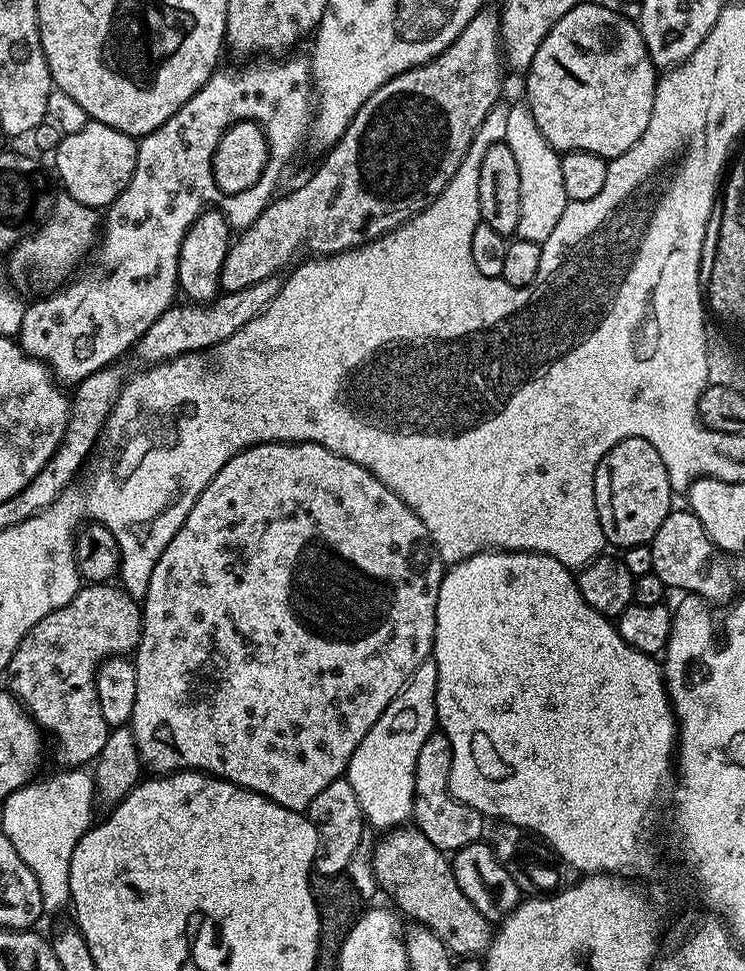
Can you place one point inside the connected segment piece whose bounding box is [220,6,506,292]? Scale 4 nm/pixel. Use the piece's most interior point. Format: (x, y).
(406, 142)

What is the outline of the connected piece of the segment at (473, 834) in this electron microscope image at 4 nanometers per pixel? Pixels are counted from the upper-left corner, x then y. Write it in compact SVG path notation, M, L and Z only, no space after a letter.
M437 730L422 742L422 750L418 750L418 762L414 766L414 802L412 803L412 820L438 850L445 854L455 854L460 848L478 843L484 835L486 817L474 806L466 806L466 802L458 802L452 796L448 783L450 782L450 766L452 765L452 747Z

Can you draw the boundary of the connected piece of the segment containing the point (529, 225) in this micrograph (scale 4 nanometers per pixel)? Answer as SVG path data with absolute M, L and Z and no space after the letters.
M527 103L512 104L506 118L506 138L502 141L513 151L517 163L519 190L521 191L521 213L516 227L517 237L535 244L544 243L558 228L558 220L570 202L562 179L561 155L546 142L534 120Z

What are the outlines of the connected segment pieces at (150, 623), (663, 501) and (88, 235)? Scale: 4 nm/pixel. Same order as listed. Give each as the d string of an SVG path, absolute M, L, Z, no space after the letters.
M255 444L253 448L242 450L234 458L230 458L230 462L226 462L226 466L222 466L222 470L218 470L218 474L214 474L214 478L206 486L206 490L202 490L202 494L194 502L190 514L186 514L186 522L182 522L178 534L174 534L174 538L170 538L166 550L162 550L162 554L154 566L154 574L150 574L150 586L142 598L140 644L134 653L134 663L138 674L138 698L134 698L134 714L130 721L141 765L147 771L149 768L149 773L152 774L207 772L209 776L229 780L232 784L262 794L267 800L273 800L278 806L286 806L295 812L304 812L314 798L322 790L325 790L326 786L347 773L350 758L354 754L354 750L358 750L358 742L362 742L362 738L366 738L366 734L374 726L374 722L378 722L378 718L386 710L386 706L390 706L392 699L404 691L404 685L418 669L419 664L431 657L434 626L436 625L438 586L442 582L445 571L446 565L436 553L436 547L432 544L432 539L422 518L418 518L418 514L414 514L414 510L410 510L410 506L406 506L406 502L402 502L402 498L398 498L398 494L394 494L394 490L390 490L377 476L370 474L370 470L358 466L358 462L350 462L350 458L342 458L338 454L326 450L326 446L321 444Z
M626 438L618 442L598 462L594 474L594 498L604 539L609 545L617 544L620 550L633 548L652 541L658 526L673 511L674 489L666 474L658 450L642 438Z
M64 194L61 197L61 200L59 197L55 201L48 219L32 235L25 236L15 248L11 249L7 257L9 260L6 272L17 289L24 290L24 287L28 287L30 291L36 292L32 294L57 291L65 280L81 267L80 259L93 251L101 235L102 216L97 209L79 204L73 196Z

